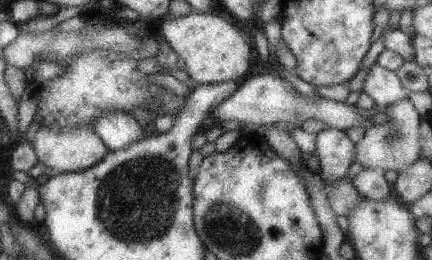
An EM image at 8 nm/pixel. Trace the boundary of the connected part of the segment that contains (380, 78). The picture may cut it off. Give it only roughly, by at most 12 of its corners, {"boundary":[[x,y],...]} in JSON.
{"boundary":[[372,64],[362,82],[376,106],[384,108],[409,92],[395,71]]}

